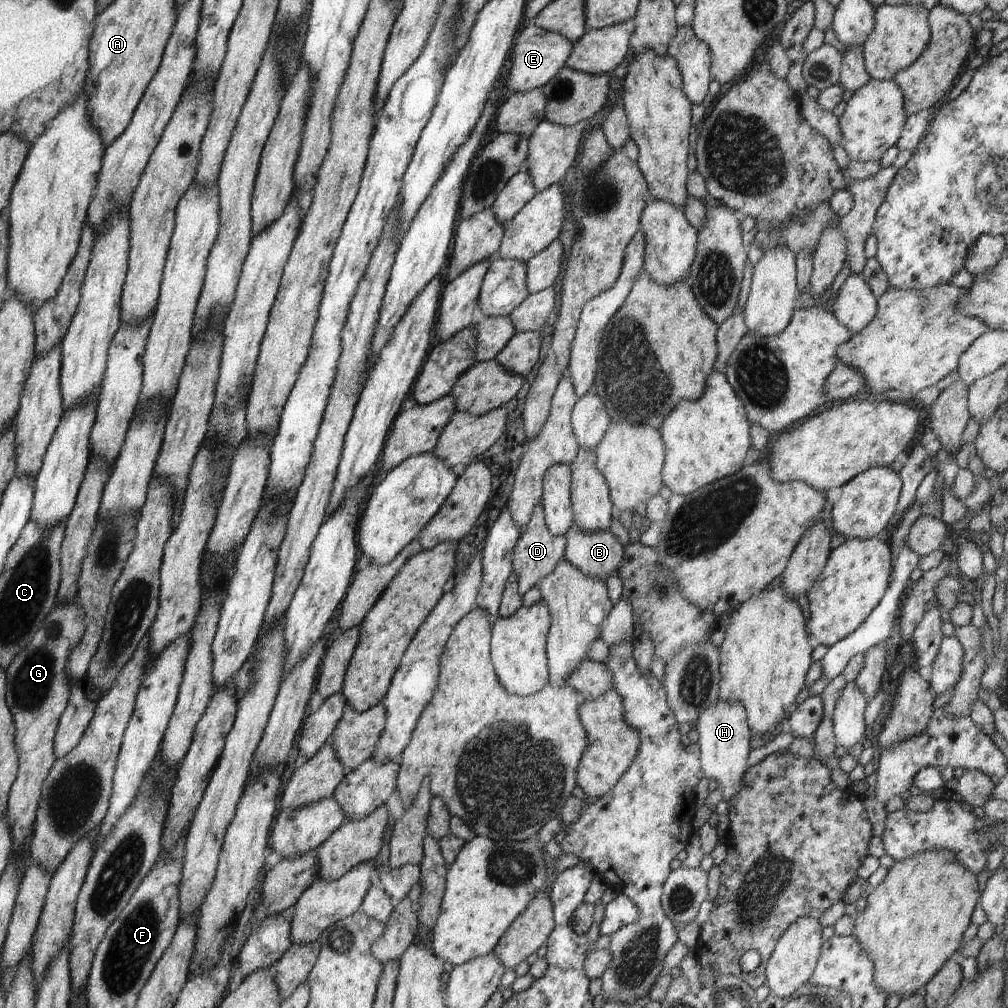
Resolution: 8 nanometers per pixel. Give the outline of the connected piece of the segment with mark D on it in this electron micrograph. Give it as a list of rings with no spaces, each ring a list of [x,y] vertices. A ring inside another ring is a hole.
[[[540,502],[533,508],[528,524],[519,533],[517,545],[513,548],[513,571],[517,574],[518,592],[522,597],[530,588],[537,585],[546,578],[559,560],[564,559],[566,548],[566,537],[564,535],[554,536],[546,526],[544,507]]]

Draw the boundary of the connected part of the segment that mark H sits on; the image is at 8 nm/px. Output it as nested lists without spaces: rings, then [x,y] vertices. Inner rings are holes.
[[[720,701],[705,708],[695,720],[698,732],[698,758],[703,776],[714,778],[722,789],[723,800],[732,798],[741,785],[744,773],[747,771],[746,762],[750,754],[750,737],[753,735],[747,721],[746,709],[738,701]]]

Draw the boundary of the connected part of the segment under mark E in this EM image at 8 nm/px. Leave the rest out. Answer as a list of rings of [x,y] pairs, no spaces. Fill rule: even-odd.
[[[528,25],[516,35],[512,45],[512,66],[509,77],[506,77],[507,92],[525,93],[532,89],[541,89],[556,73],[565,66],[566,59],[571,55],[573,44],[560,33],[545,31],[536,25]]]

